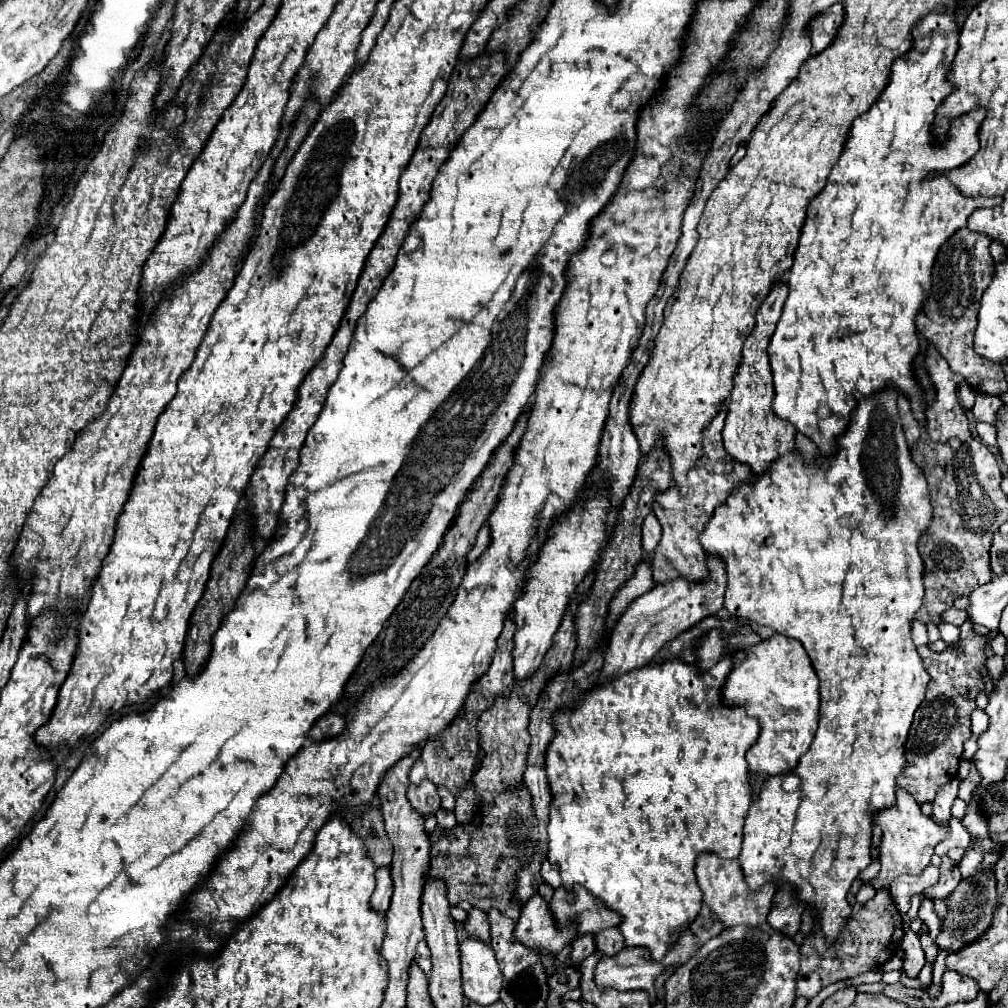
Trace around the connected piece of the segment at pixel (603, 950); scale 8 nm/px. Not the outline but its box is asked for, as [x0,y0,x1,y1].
[593,927,625,955]

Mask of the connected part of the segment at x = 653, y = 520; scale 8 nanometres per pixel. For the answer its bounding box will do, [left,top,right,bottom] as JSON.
[642,513,661,553]

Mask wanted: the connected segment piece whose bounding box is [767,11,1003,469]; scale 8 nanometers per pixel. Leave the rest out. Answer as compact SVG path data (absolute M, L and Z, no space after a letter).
M949 11L949 13L943 13L943 15L937 15L937 13L931 13L927 15L923 21L917 23L917 27L913 29L913 37L915 37L915 45L911 49L909 55L905 57L899 57L895 63L893 63L893 69L891 69L891 77L889 77L889 85L885 87L885 91L881 93L881 97L875 101L875 105L859 115L855 121L853 121L853 127L851 127L851 133L849 133L849 139L847 139L847 145L843 149L843 155L839 159L839 163L833 167L833 173L829 175L829 181L825 185L825 189L811 201L809 205L809 213L807 213L807 219L805 219L805 225L803 225L803 233L801 233L801 239L799 239L799 247L795 251L795 263L789 271L789 279L787 279L787 285L789 285L789 297L785 301L785 307L783 307L783 315L777 323L777 329L771 337L771 343L769 343L769 359L771 359L771 369L773 369L773 383L775 383L775 399L773 399L773 413L785 421L789 421L799 433L803 433L805 437L809 437L815 445L817 445L817 455L813 457L813 465L817 465L817 469L827 469L829 463L831 463L831 457L837 453L837 441L839 437L847 431L849 427L849 415L855 411L855 407L859 405L859 399L861 397L869 397L881 389L889 389L889 387L897 387L911 403L911 411L913 411L913 417L919 421L919 425L925 425L925 395L915 379L915 373L913 373L913 359L917 357L919 353L919 339L917 339L917 329L915 329L915 317L925 301L925 297L929 295L929 289L931 289L931 273L933 273L933 261L937 259L937 253L941 249L941 245L961 227L967 225L967 219L969 215L977 209L977 207L993 208L1001 204L1001 197L965 197L961 195L943 175L937 175L935 179L927 179L927 173L929 171L935 171L935 173L941 173L943 169L951 169L951 167L959 167L963 165L965 161L969 161L977 151L979 151L979 139L977 139L977 129L985 117L985 111L983 109L975 109L959 119L953 119L953 127L949 129L947 133L947 141L943 145L935 143L933 141L933 135L931 135L931 125L933 125L933 119L935 119L935 109L941 105L941 101L953 91L953 87L947 83L945 79L945 73L949 71L951 63L953 63L953 57L957 53L957 39L959 39L959 29L957 29L957 21L955 21L955 15Z

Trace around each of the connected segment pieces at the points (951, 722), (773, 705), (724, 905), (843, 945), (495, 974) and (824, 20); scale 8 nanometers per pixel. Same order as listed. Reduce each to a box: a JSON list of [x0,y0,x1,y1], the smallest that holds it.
[[897,623,987,805],[721,633,819,775],[695,853,777,927],[797,895,903,999],[459,939,503,1007],[809,3,843,55]]

